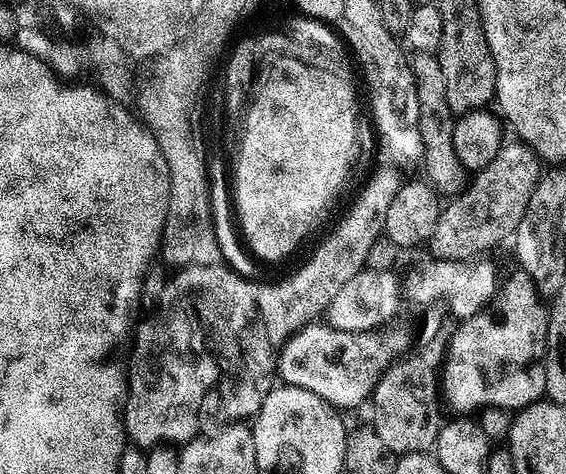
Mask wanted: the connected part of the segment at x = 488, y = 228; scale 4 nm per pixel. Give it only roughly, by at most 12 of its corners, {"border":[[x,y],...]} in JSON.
{"border":[[522,141],[500,145],[429,242],[469,261],[521,223],[541,176]]}

